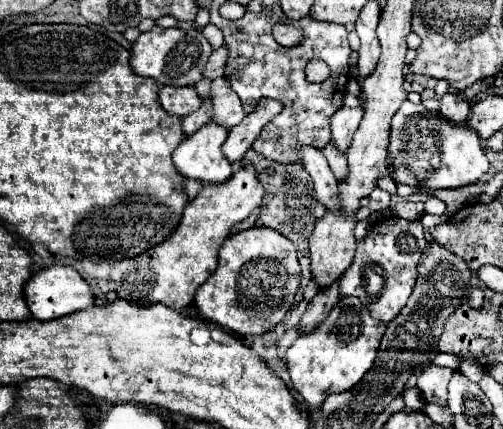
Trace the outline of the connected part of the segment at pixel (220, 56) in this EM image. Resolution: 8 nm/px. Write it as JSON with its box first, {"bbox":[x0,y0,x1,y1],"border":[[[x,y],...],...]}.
{"bbox":[202,46,228,80],"border":[[[224,46],[218,48],[218,50],[214,50],[212,56],[210,56],[210,60],[208,60],[208,64],[206,64],[206,68],[204,68],[204,74],[202,74],[202,76],[208,78],[208,80],[214,80],[214,78],[218,78],[218,76],[224,76],[226,56],[228,56],[228,52],[226,52]]]}

